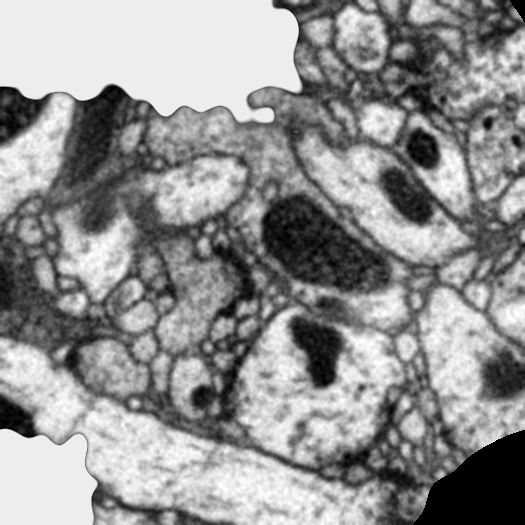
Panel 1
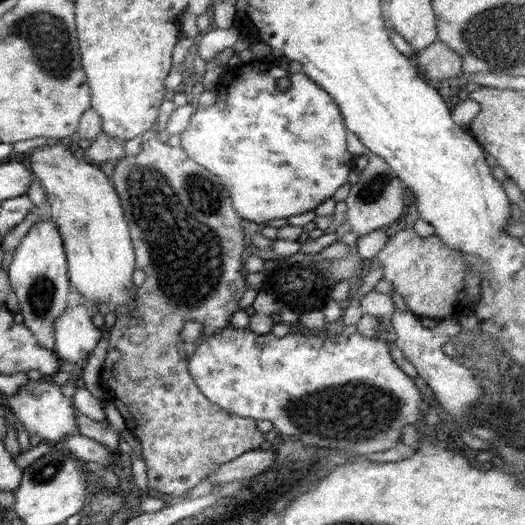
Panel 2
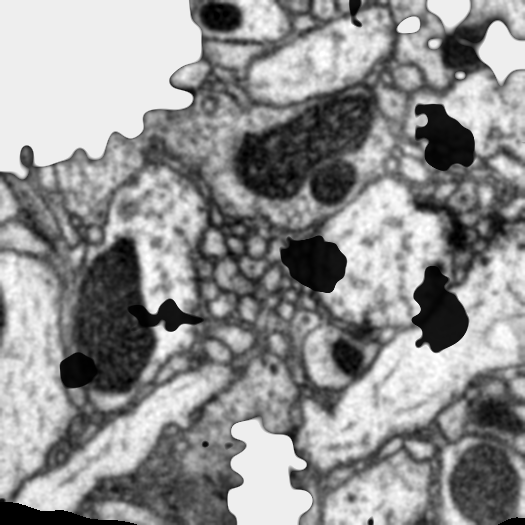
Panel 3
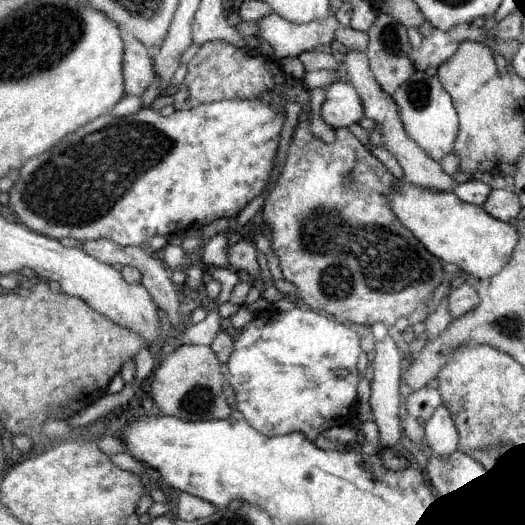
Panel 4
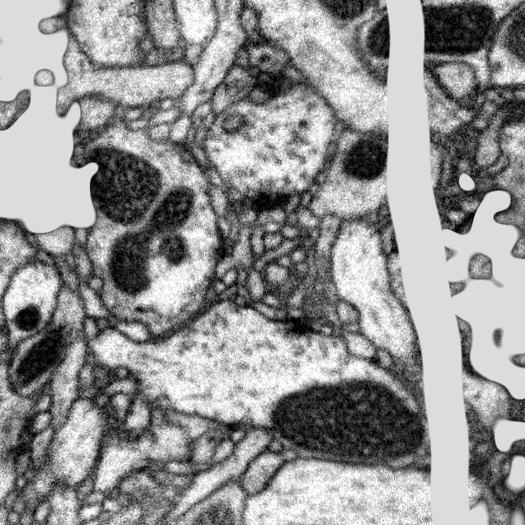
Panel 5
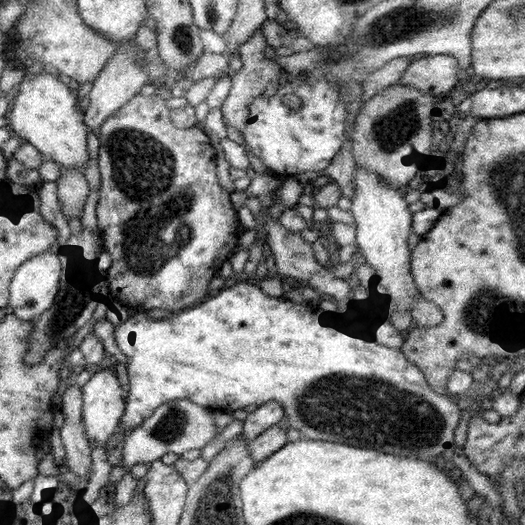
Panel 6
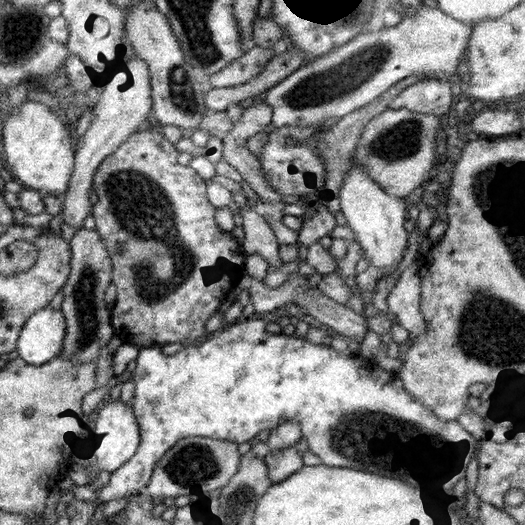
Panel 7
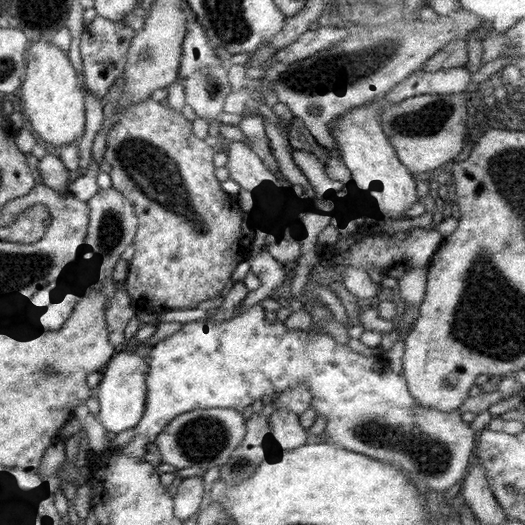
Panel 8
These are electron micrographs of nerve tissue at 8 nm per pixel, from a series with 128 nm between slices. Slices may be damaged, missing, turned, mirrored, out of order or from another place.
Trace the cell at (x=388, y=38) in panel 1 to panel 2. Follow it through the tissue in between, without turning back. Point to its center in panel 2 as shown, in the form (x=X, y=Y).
(x=39, y=405)

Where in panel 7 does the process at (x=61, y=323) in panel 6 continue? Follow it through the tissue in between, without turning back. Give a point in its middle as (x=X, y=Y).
(x=88, y=321)

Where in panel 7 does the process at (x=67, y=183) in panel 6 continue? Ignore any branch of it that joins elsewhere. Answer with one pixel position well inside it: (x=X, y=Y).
(x=125, y=102)

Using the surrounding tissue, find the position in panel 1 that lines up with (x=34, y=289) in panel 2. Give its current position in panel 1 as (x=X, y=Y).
(x=422, y=137)

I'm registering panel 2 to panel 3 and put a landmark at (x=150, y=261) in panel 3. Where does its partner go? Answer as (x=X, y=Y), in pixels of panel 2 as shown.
(x=284, y=375)

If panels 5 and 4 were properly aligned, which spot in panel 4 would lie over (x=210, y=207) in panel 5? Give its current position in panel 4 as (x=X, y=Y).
(x=309, y=289)

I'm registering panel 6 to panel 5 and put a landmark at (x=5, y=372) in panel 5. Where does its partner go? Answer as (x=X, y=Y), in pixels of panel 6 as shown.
(x=10, y=354)

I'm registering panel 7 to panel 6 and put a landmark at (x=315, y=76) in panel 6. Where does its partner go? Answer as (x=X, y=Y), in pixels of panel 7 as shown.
(x=309, y=106)

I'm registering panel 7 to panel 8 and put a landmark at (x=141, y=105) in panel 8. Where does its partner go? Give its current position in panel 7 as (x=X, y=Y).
(x=121, y=135)

